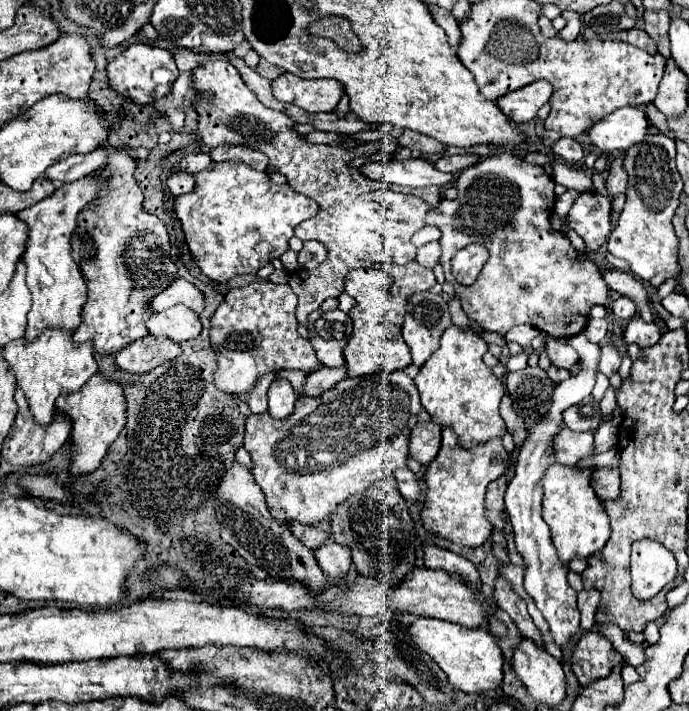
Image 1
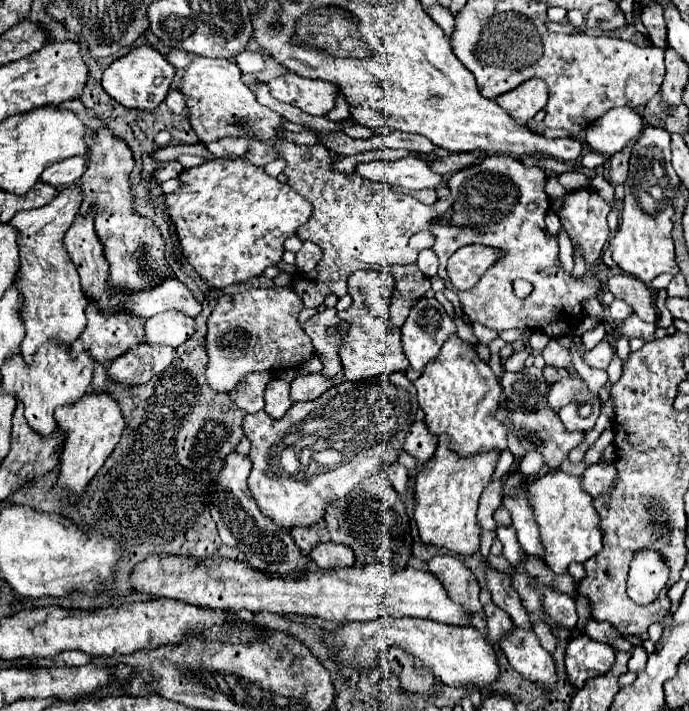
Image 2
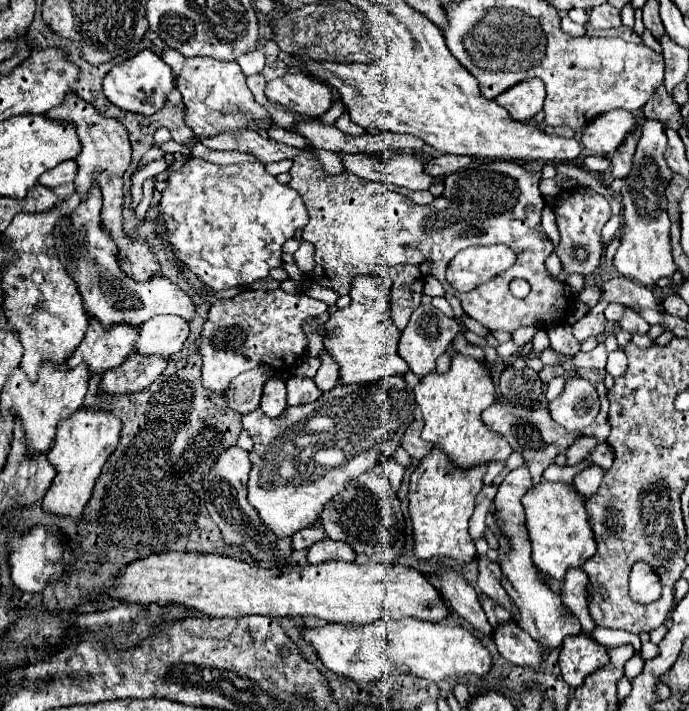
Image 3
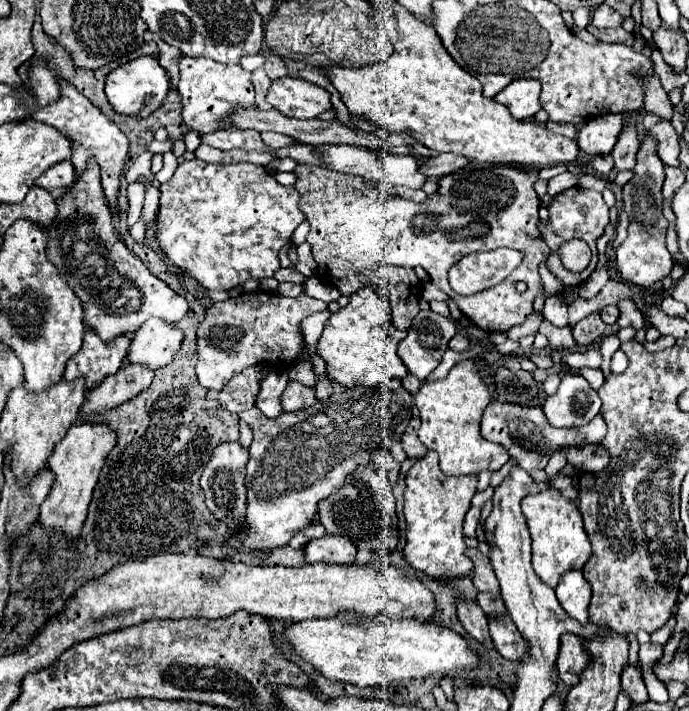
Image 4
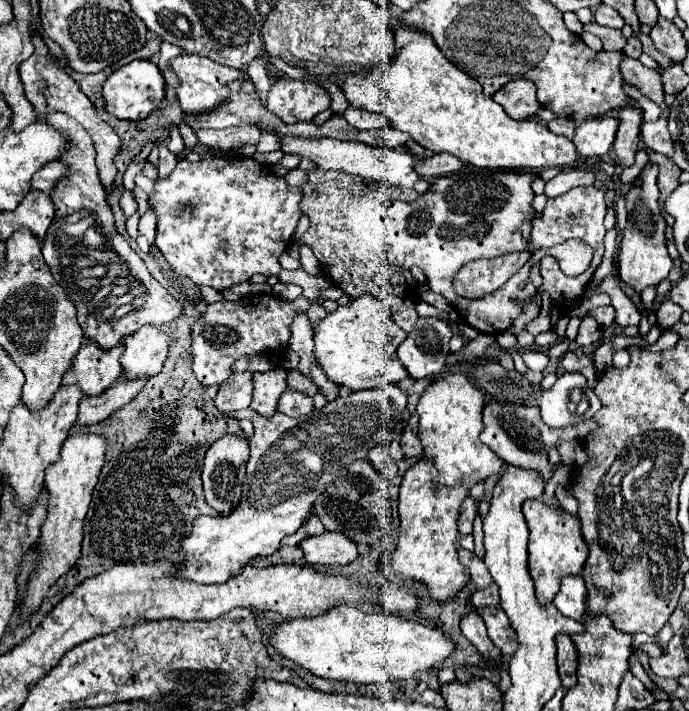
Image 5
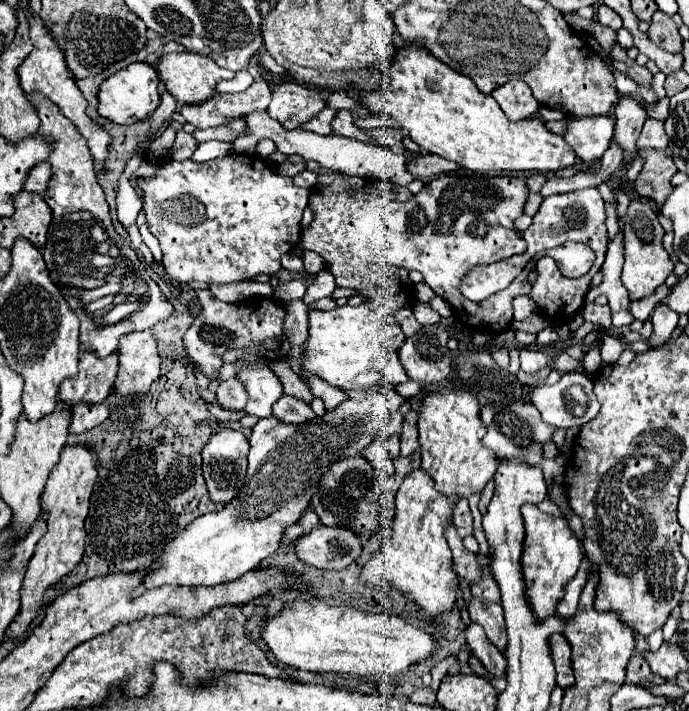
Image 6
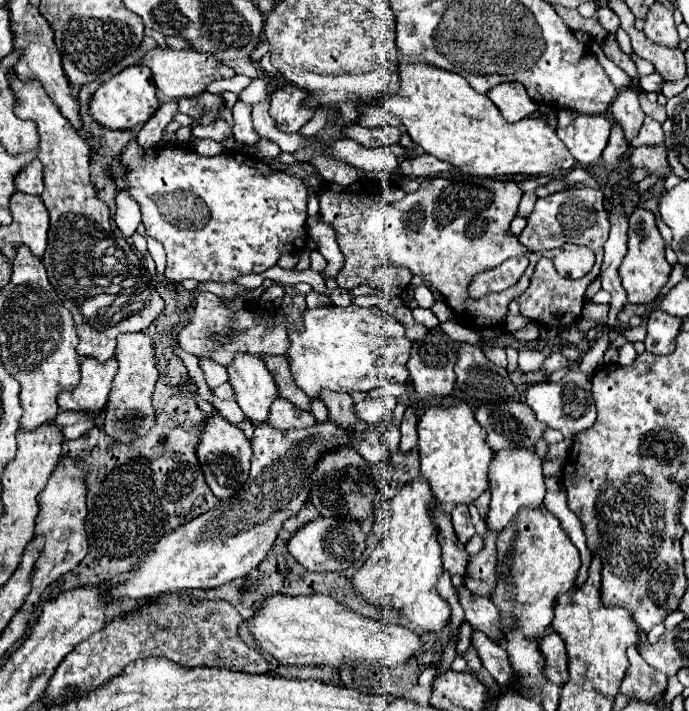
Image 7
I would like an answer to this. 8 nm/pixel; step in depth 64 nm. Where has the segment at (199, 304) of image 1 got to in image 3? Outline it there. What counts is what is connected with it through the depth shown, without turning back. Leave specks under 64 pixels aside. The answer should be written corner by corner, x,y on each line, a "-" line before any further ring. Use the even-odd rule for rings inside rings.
96,176
88,190
88,198
78,204
78,210
58,218
54,226
54,246
64,270
76,280
78,292
84,300
84,310
90,318
96,318
104,330
128,324
142,326
148,318
156,314
172,314
184,320
194,318
194,304
176,284
168,282
164,276
152,276
150,280
136,282
120,268
120,250
112,236
102,228
102,192
96,184

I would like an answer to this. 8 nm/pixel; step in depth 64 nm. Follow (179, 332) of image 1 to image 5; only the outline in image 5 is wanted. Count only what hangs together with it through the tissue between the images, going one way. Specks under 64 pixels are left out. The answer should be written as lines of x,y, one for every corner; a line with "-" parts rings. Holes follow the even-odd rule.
158,326
140,328
138,332
124,336
124,354
120,358
124,376
128,380
156,376
168,354
168,336

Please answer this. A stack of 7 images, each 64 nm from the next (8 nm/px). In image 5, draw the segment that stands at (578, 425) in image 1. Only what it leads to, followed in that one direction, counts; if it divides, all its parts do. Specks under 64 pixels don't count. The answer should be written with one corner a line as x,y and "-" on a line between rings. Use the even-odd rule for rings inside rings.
580,372
562,374
550,390
542,390
542,420
552,428
574,426
590,420
600,410
600,400

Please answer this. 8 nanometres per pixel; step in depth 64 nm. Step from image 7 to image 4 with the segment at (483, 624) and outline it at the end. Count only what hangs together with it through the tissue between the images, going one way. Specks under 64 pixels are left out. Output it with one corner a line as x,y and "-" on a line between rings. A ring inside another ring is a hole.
508,614
488,618
488,626
490,626
490,636
496,650
506,660
516,662
520,660
520,656
524,656
524,652
528,650
528,644
524,644
524,638
520,636
518,628
512,624
512,618

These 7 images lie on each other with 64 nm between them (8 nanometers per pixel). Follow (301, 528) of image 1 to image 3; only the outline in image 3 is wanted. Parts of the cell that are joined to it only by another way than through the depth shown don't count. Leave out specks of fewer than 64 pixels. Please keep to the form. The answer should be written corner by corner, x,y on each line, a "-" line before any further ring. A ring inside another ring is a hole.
312,526
312,528
300,530
300,532
296,532
296,536
292,536
292,548
294,550
306,550
306,548
310,548
314,542
318,542
322,538
324,538
324,530

